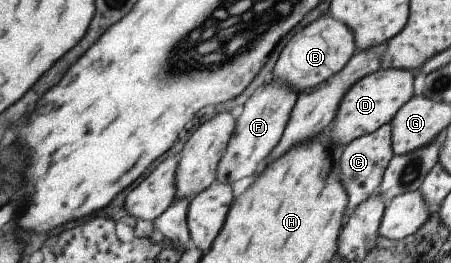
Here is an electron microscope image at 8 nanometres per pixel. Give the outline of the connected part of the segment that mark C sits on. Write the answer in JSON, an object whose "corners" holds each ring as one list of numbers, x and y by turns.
{"corners":[[390,123,382,124,377,130,353,139,338,151,337,174,348,196,348,204,344,210,345,218,343,218,343,222,347,220,347,216,354,211,354,208,360,202,363,202,372,194,376,194,383,171,393,156,390,143,390,130]]}

